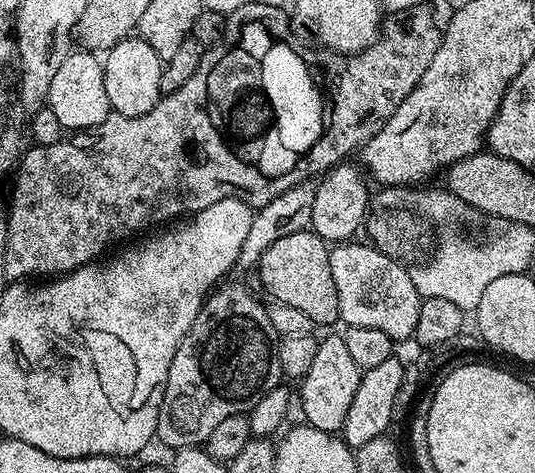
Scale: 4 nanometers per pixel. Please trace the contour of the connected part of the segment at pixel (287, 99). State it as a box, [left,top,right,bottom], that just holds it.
[261,43,325,149]

